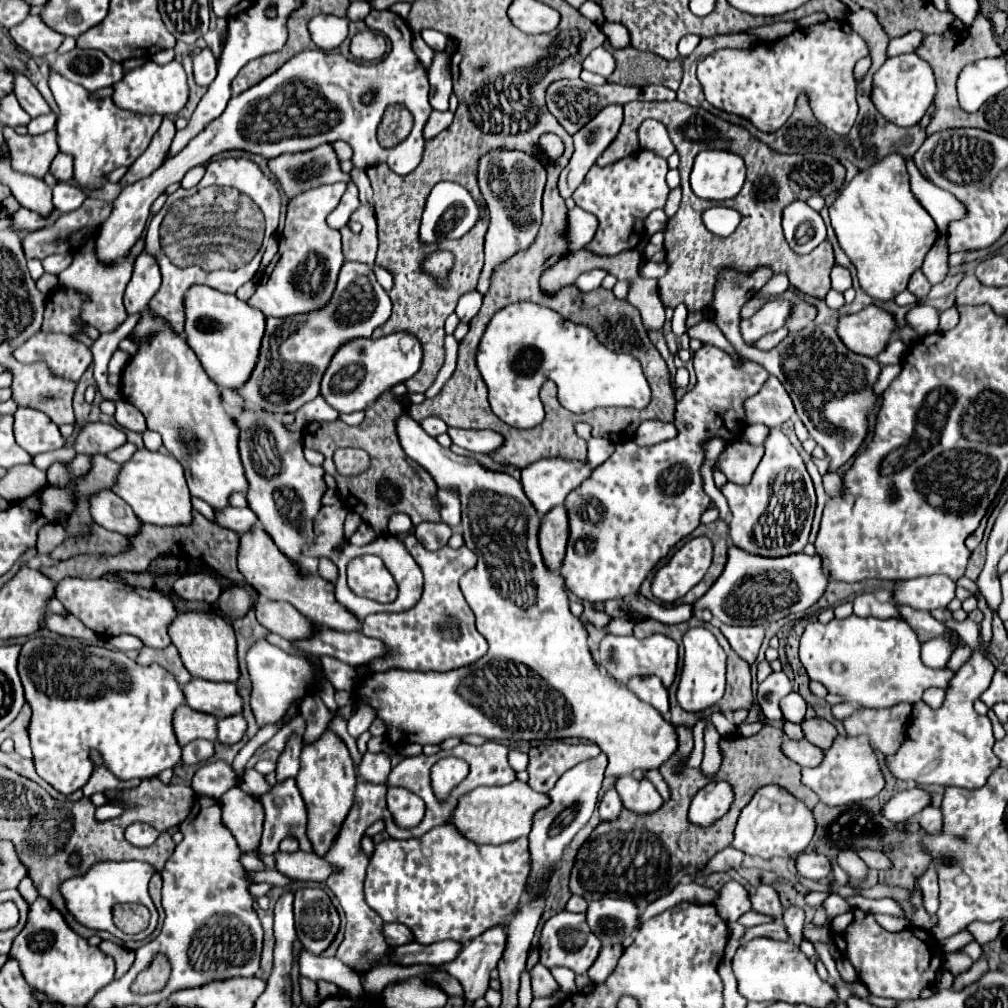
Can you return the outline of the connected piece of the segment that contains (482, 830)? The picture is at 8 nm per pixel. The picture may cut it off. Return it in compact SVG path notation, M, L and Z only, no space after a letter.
M514 780L500 788L480 786L458 800L452 818L448 818L446 822L452 824L464 838L476 844L502 844L502 842L516 840L520 836L528 836L532 826L532 814L544 808L548 802L550 800L546 794L536 794L528 784L520 780Z

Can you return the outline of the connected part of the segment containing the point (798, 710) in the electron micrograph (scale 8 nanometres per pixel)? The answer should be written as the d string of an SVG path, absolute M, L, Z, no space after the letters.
M792 692L792 694L788 694L786 698L782 698L782 700L780 700L780 708L782 708L782 714L784 714L786 720L796 722L796 724L800 724L800 722L804 720L806 702L804 702L804 698L802 698L800 694Z

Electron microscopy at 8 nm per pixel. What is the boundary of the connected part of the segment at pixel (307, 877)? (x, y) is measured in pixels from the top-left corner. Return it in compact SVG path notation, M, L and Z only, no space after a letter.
M278 850L274 854L276 858L276 870L294 882L324 882L328 878L328 872L332 872L332 866L324 860L318 858L312 852L282 852Z

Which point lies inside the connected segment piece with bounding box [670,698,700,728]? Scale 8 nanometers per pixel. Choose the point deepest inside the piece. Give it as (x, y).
(678, 716)

